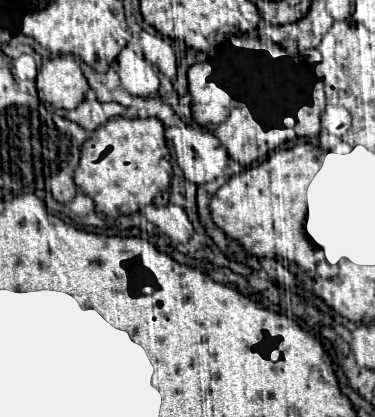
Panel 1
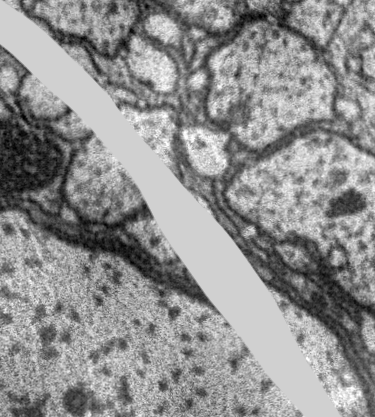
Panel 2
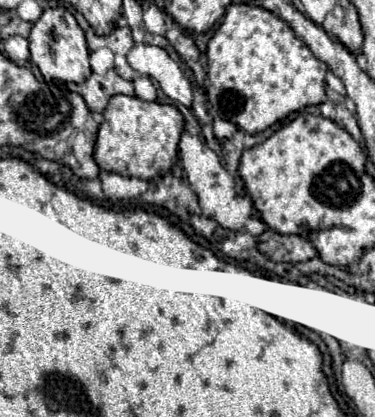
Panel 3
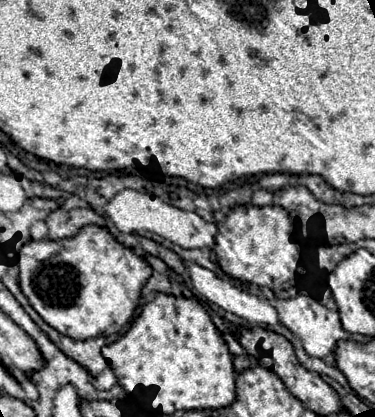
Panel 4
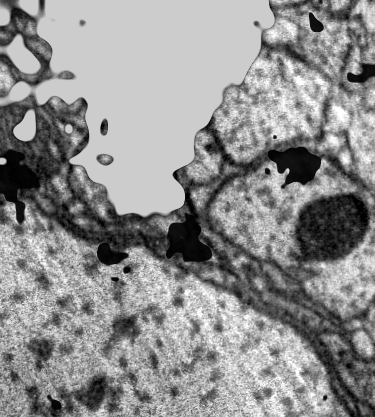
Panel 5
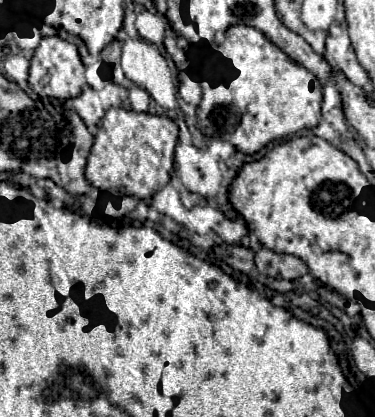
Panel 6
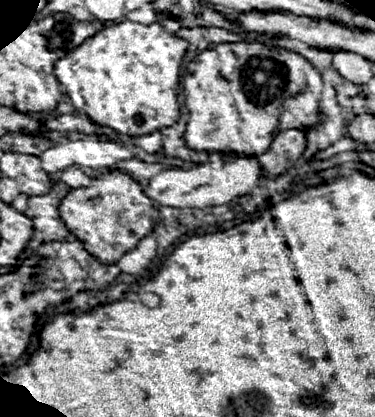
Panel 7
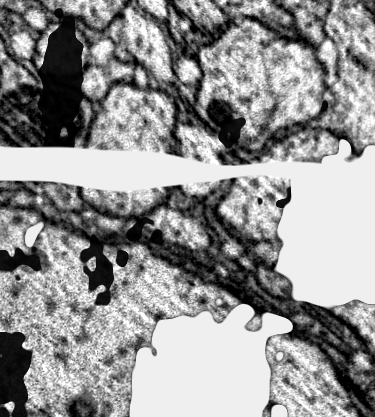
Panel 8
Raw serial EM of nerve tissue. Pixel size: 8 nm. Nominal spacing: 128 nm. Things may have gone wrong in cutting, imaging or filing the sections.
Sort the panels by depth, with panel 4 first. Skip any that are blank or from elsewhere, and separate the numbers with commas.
4, 7, 3, 6, 8, 2, 1, 5

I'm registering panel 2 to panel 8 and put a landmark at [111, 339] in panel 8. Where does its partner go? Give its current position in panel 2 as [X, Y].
[98, 335]

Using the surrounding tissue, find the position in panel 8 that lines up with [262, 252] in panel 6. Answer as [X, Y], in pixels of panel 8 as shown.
[260, 264]

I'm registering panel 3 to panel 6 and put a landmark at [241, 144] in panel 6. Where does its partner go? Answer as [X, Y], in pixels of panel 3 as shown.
[245, 127]

